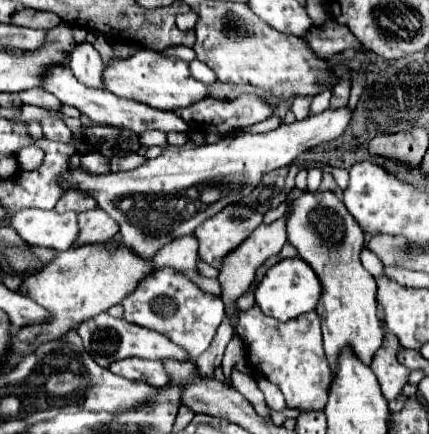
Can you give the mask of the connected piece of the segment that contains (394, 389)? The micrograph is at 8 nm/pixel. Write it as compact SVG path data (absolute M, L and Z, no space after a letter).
M386 330L386 340L380 346L380 350L374 354L372 364L370 364L372 372L376 374L376 378L380 382L380 388L382 388L382 394L386 400L394 400L400 394L400 390L406 384L408 374L410 374L410 370L404 368L396 360L398 346L400 346L400 342Z

